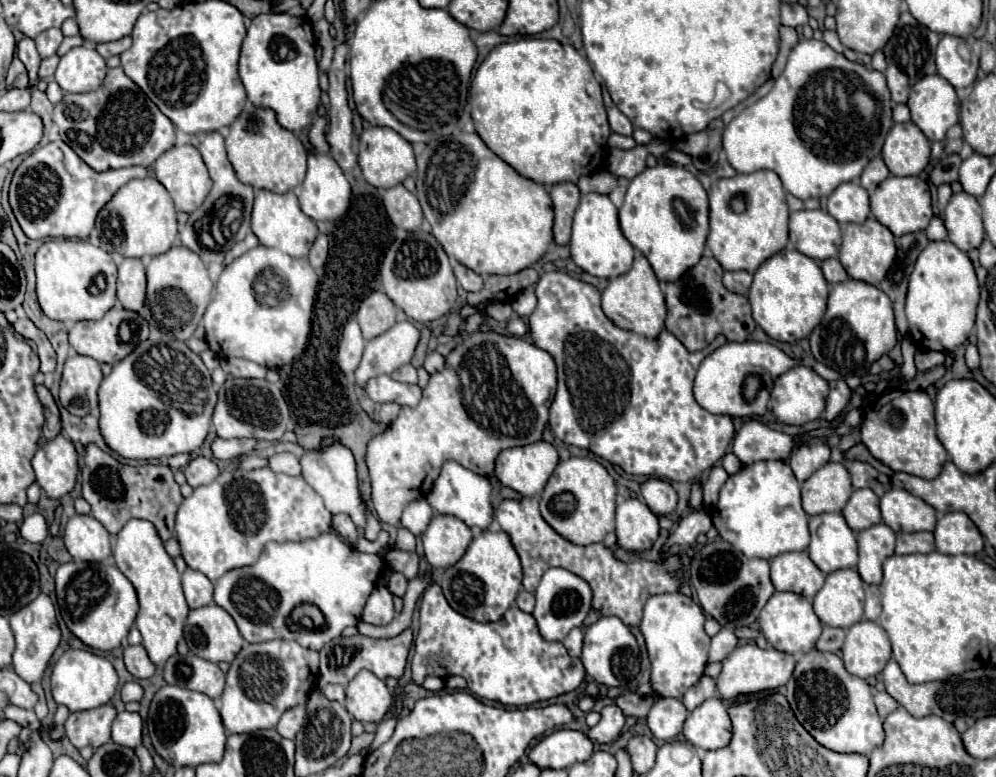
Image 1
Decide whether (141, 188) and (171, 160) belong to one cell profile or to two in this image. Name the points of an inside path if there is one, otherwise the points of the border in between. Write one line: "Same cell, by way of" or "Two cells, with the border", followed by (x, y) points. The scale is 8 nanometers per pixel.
Two cells, with the border (153, 174), (157, 182), (160, 182), (161, 186), (164, 186), (166, 191), (168, 191), (169, 198), (172, 198), (178, 213)

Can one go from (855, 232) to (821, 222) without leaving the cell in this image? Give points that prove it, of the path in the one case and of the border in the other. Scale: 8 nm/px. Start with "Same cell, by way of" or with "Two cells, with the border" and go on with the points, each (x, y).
Two cells, with the border (839, 258), (839, 250), (842, 244), (842, 225)

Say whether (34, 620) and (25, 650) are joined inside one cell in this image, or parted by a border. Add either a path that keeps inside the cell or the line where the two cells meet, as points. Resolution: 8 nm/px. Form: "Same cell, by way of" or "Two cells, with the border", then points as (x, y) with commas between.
Same cell, by way of (33, 629)

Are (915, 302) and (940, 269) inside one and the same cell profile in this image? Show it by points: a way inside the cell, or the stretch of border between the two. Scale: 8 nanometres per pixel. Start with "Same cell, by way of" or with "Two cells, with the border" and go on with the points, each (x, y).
Same cell, by way of (932, 297), (930, 276)

